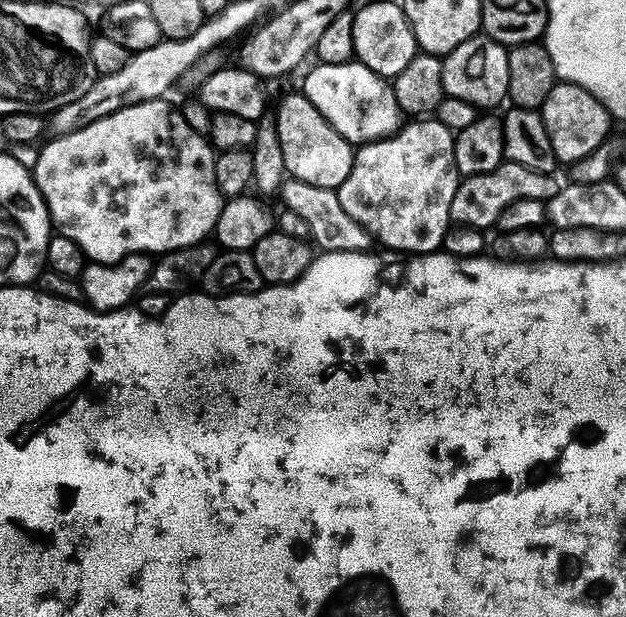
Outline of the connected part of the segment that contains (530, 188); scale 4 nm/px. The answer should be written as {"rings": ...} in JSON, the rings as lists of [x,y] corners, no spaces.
{"rings":[[[503,160],[496,171],[488,171],[484,175],[462,177],[456,187],[456,195],[452,195],[452,211],[450,220],[455,226],[470,226],[472,229],[488,231],[494,229],[498,217],[512,203],[520,199],[536,199],[537,201],[550,201],[560,188],[554,173],[532,171],[532,167],[520,167],[520,163]]]}

